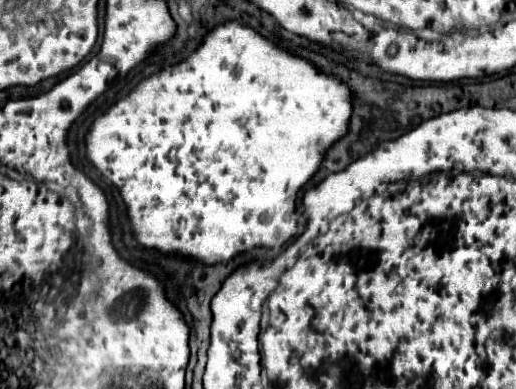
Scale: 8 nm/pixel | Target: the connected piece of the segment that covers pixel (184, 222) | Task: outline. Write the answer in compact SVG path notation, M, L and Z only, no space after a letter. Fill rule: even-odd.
M233 21L215 27L205 37L203 45L193 55L189 55L189 59L143 79L127 97L119 99L115 105L107 109L105 115L97 117L87 135L87 155L91 163L121 191L121 197L129 209L133 233L143 247L159 249L161 253L179 253L195 261L215 265L223 259L231 259L237 253L249 251L253 247L267 247L273 251L281 251L281 247L289 241L289 237L299 233L295 219L297 191L319 169L325 151L347 133L349 117L351 117L351 93L347 85L341 83L339 77L319 73L309 61L279 49L275 43L263 39L257 31Z

